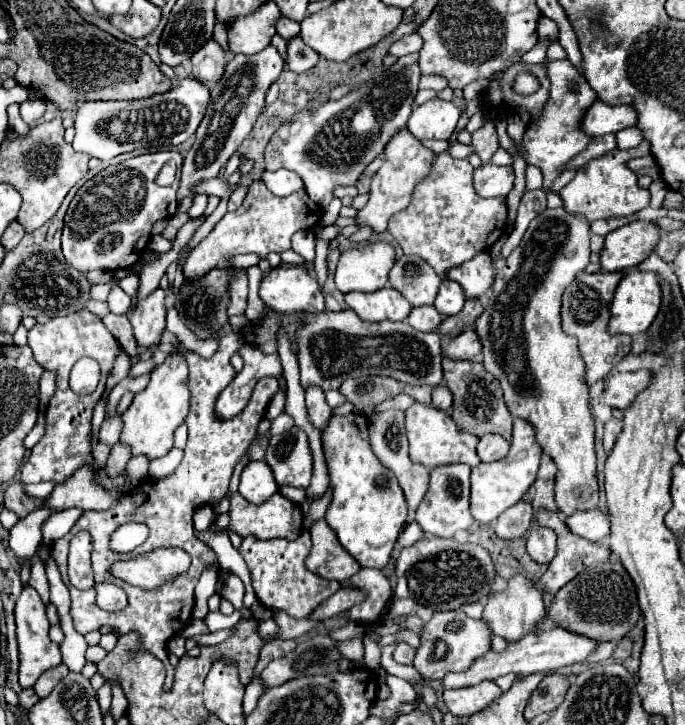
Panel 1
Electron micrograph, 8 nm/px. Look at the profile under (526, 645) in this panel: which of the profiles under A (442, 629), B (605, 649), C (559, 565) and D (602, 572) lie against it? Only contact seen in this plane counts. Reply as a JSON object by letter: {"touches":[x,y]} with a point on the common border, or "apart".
{"A":{"touches":[467,668]},"B":{"touches":[594,650]},"C":"apart","D":{"touches":[574,633]}}

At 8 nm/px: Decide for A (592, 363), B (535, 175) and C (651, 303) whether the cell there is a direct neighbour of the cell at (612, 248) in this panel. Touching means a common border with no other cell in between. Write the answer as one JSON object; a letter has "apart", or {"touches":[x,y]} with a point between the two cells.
{"A":{"touches":[612,271]},"B":"apart","C":{"touches":[631,268]}}

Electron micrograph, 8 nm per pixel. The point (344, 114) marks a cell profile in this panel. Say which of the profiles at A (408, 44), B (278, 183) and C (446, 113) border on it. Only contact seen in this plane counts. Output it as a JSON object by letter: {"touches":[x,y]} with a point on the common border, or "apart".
{"A":{"touches":[408,53]},"B":{"touches":[291,171]},"C":{"touches":[410,115]}}

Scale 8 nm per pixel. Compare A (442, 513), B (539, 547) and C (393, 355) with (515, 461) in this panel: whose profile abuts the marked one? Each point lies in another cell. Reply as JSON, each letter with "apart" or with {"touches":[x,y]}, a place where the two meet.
{"A":{"touches":[470,495]},"B":"apart","C":"apart"}

